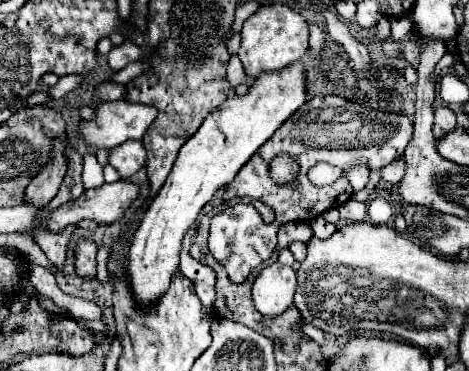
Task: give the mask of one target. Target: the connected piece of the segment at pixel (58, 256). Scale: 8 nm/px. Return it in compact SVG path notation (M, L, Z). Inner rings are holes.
M68 225L66 229L62 229L62 231L58 231L58 233L52 233L52 231L50 231L50 235L36 235L36 243L40 245L40 249L46 253L46 257L48 257L58 269L64 267L68 243L70 243L74 231L76 231L76 225Z

